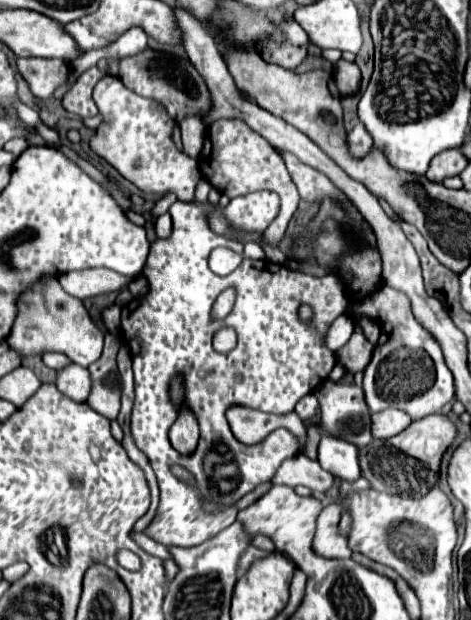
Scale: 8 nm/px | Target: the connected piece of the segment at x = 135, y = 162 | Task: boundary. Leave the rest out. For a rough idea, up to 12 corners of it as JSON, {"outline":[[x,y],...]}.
{"outline":[[96,83],[90,149],[144,193],[196,201],[162,103]]}

